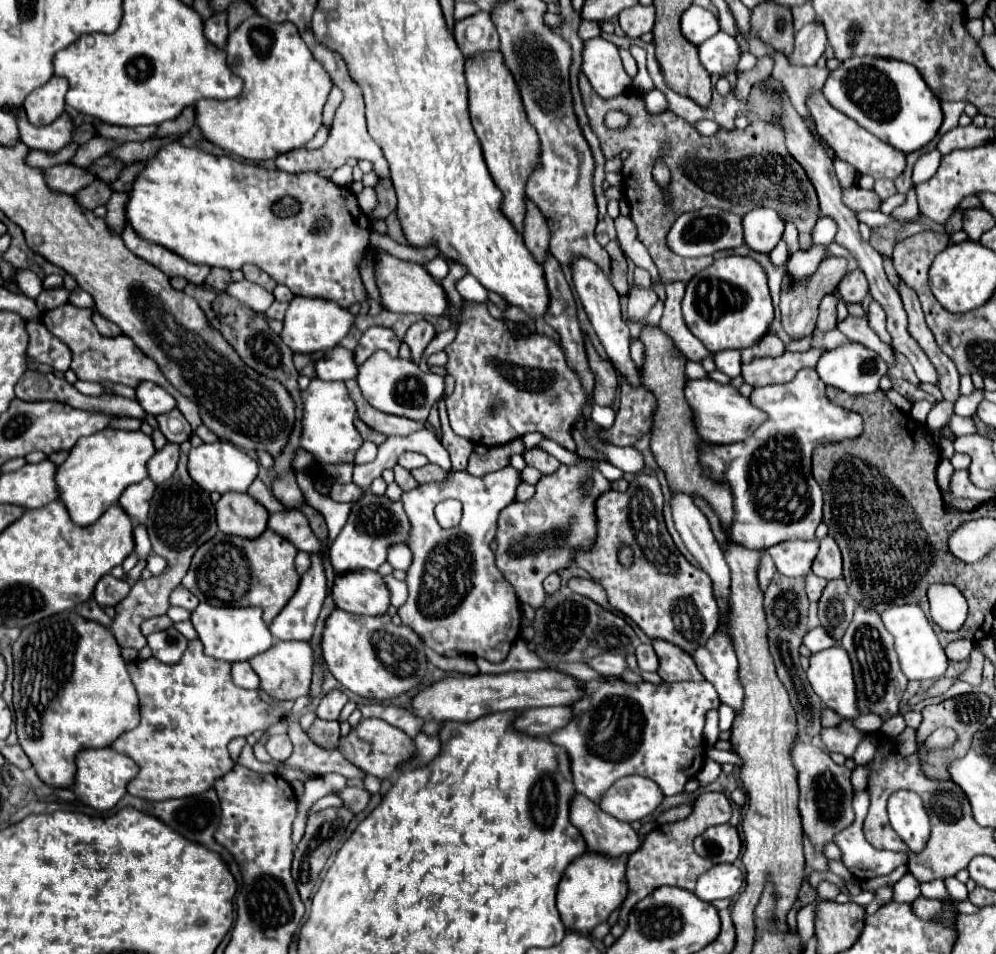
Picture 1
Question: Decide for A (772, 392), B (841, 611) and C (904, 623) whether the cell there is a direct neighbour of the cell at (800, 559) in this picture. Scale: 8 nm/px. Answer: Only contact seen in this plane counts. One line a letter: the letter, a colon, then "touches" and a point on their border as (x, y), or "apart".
A: touches (791, 540)
B: apart
C: apart

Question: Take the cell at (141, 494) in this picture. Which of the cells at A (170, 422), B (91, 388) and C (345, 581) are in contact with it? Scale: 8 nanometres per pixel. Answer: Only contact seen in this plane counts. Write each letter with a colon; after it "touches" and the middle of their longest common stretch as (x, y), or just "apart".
A: apart
B: apart
C: apart

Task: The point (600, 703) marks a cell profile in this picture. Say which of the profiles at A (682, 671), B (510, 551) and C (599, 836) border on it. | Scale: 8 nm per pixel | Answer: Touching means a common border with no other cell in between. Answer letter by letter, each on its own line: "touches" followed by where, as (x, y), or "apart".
A: touches (683, 680)
B: apart
C: touches (586, 797)

